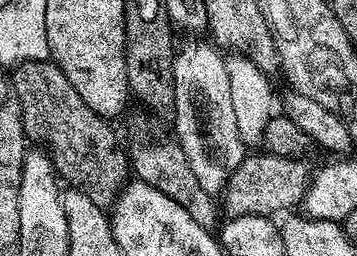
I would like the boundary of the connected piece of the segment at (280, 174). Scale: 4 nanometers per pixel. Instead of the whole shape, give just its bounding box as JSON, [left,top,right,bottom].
[221,152,313,218]

